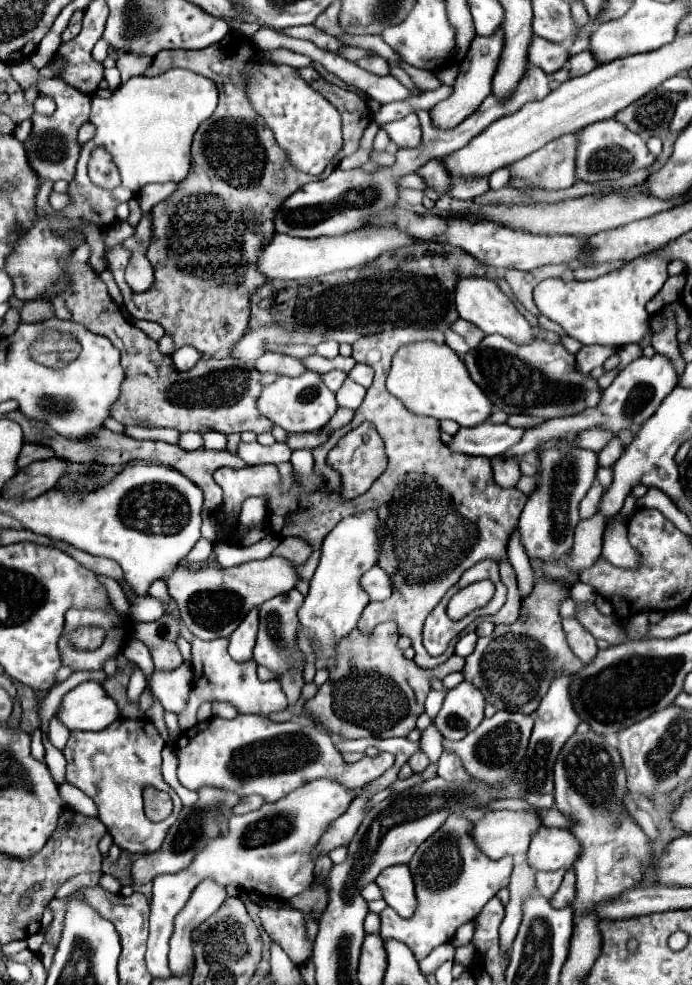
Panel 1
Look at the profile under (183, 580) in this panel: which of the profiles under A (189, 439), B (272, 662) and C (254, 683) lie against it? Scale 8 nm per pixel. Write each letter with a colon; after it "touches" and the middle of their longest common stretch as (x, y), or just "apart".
A: apart
B: touches (276, 596)
C: touches (210, 638)

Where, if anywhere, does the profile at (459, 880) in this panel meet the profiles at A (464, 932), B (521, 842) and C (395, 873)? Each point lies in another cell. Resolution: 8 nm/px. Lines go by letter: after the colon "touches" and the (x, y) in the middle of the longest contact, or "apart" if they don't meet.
A: touches (461, 925)
B: touches (481, 849)
C: touches (415, 896)

